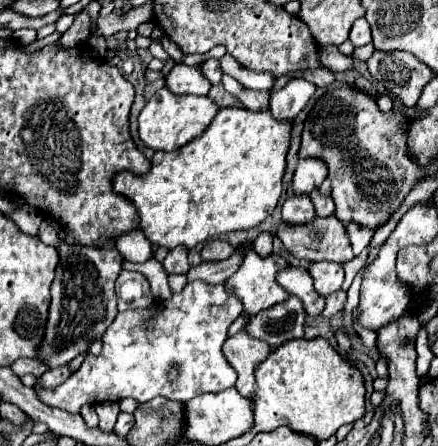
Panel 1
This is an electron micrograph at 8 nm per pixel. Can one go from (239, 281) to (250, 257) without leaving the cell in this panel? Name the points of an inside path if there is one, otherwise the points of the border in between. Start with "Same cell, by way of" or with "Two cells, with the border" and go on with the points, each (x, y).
Same cell, by way of (250, 270)

